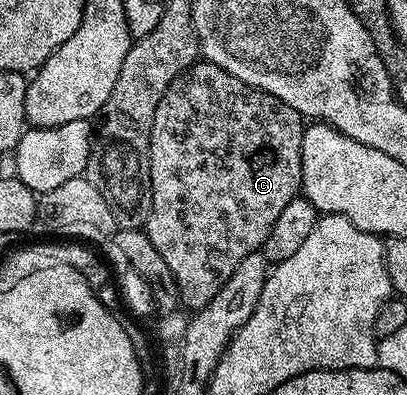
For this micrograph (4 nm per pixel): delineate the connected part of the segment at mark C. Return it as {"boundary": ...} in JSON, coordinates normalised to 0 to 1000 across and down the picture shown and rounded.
{"boundary":[[[484,154],[469,162],[459,180],[445,185],[415,215],[408,235],[398,235],[398,256],[388,256],[388,276],[378,276],[378,316],[369,327],[369,377],[364,380],[373,527],[349,580],[369,600],[369,620],[378,620],[378,630],[388,630],[393,648],[408,658],[408,671],[418,671],[418,691],[428,691],[428,711],[437,722],[442,765],[455,780],[464,777],[464,790],[479,792],[506,772],[516,772],[526,742],[536,742],[536,732],[545,732],[545,722],[565,711],[565,691],[585,681],[595,651],[614,651],[614,641],[646,628],[654,600],[663,600],[663,580],[673,559],[683,559],[686,544],[693,542],[693,529],[703,529],[703,519],[713,519],[713,509],[722,509],[740,491],[742,347],[749,319],[747,294],[713,276],[713,266],[683,256],[683,246],[585,205],[585,195],[555,185],[555,175],[509,154]]]}

